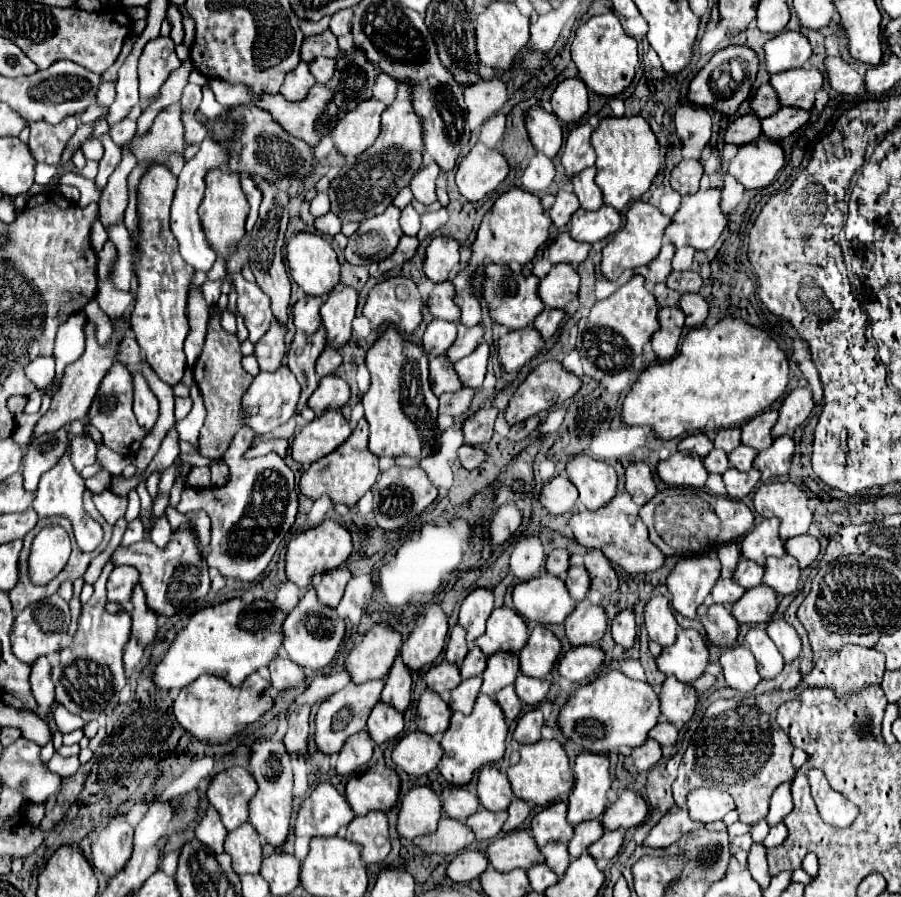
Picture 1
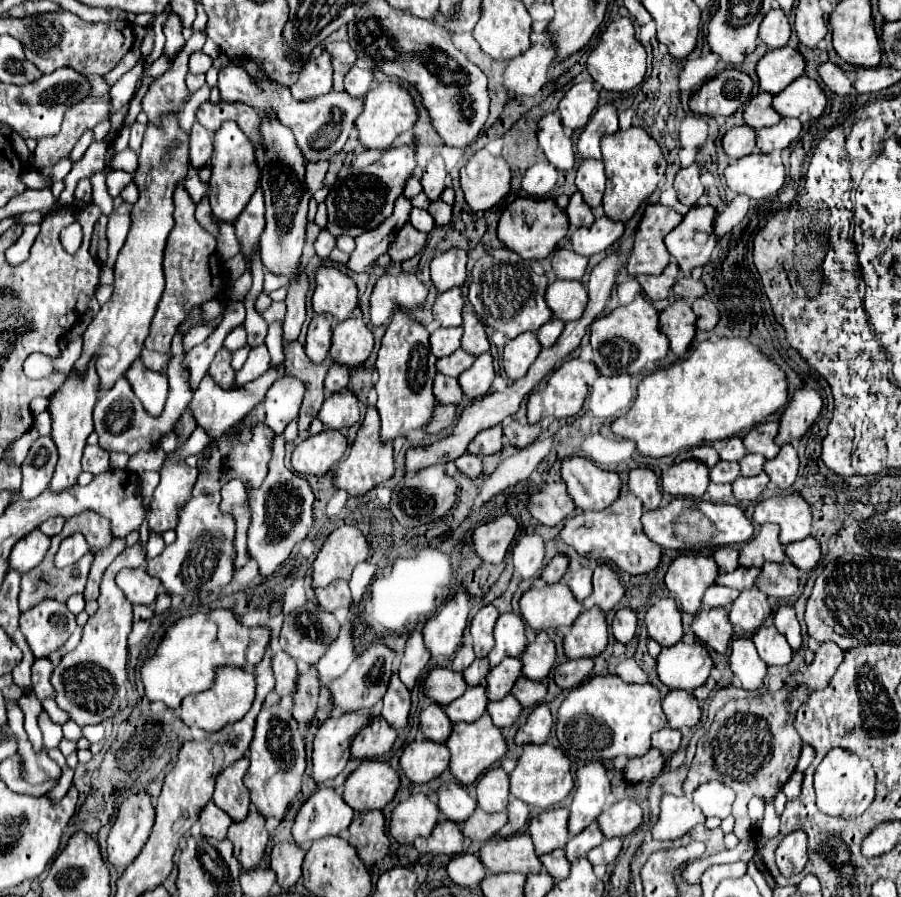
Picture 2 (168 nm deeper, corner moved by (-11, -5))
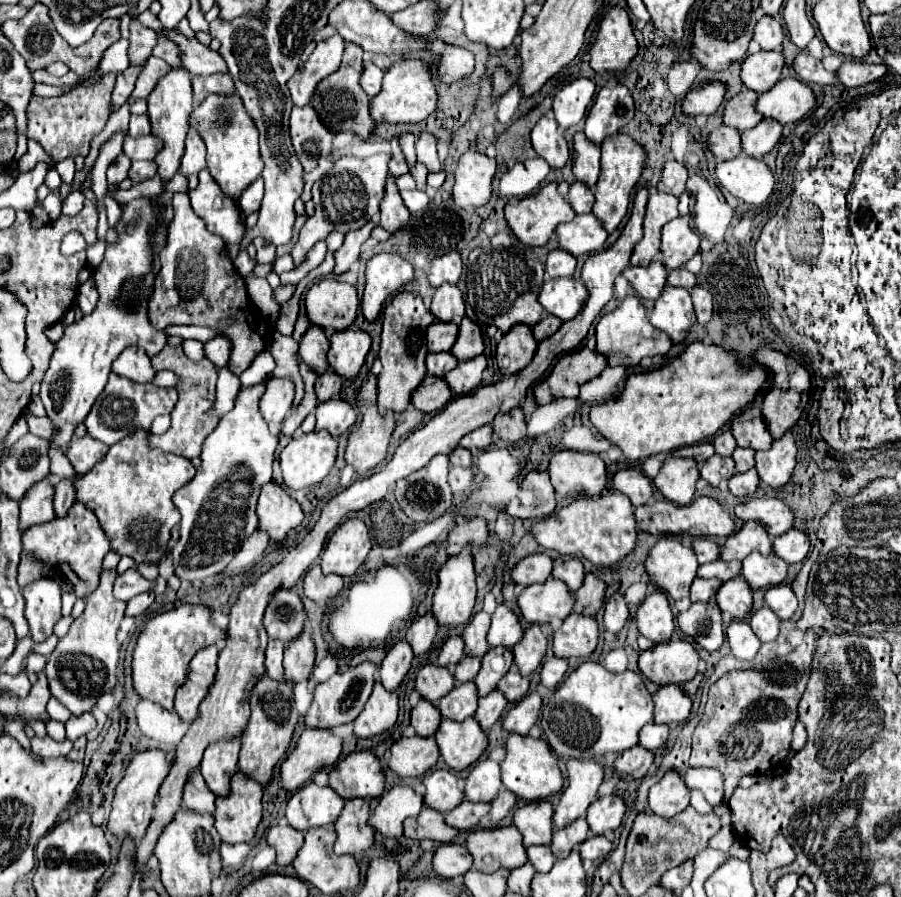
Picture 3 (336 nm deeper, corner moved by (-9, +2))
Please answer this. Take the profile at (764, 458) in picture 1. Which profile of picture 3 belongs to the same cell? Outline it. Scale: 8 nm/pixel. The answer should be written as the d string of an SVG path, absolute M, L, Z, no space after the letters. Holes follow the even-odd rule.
M792 432L772 442L772 448L766 452L756 452L756 470L762 482L778 488L790 480L790 474L796 466L796 444Z

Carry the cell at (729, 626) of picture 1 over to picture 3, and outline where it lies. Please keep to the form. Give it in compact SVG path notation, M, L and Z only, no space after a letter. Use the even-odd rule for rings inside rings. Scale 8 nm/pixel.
M716 600L694 602L686 612L678 614L676 620L682 632L704 650L714 652L722 646L724 628Z

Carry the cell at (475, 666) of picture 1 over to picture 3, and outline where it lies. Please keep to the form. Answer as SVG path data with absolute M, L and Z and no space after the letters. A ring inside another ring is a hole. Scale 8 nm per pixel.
M464 656L460 662L458 662L458 666L456 666L456 672L454 672L454 678L458 680L458 682L470 682L470 680L474 680L474 676L478 674L478 670L480 670L480 658L478 656Z

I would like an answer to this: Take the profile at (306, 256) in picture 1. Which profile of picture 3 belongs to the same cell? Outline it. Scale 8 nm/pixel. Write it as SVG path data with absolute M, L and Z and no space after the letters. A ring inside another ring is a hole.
M322 278L306 292L306 312L324 330L346 330L358 314L358 294L352 284Z

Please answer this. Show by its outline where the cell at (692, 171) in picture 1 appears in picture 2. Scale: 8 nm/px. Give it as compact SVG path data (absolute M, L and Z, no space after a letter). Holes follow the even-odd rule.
M694 163L686 169L680 169L674 179L674 189L678 193L678 201L692 207L704 195L704 187L700 183L700 167Z

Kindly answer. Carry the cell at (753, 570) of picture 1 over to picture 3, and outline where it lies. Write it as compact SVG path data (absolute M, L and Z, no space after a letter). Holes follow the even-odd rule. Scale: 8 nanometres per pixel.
M732 560L732 562L710 562L710 564L704 564L698 568L698 576L700 578L718 578L722 582L726 580L732 580L736 576L740 576L740 570L742 570L742 562L738 560Z

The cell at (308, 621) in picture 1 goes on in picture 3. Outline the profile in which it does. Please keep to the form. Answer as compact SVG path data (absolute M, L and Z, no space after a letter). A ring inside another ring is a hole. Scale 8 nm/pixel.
M278 590L274 594L274 598L272 598L272 602L268 604L266 614L264 614L264 626L266 626L268 636L270 638L278 638L284 644L296 640L304 632L306 622L308 622L308 612L306 612L300 596L296 594L296 590Z

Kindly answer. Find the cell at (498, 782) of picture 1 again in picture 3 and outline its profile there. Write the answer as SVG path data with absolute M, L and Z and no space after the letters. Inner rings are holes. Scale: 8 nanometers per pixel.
M486 758L480 760L468 774L464 796L470 802L492 802L502 786L500 780L500 764Z

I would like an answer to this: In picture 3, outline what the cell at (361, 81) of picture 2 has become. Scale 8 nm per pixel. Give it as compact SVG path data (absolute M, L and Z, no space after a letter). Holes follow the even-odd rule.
M366 62L366 64L364 64L364 72L362 72L362 76L360 76L360 86L362 86L364 92L372 98L374 94L380 92L382 78L384 78L384 72L382 72L376 64Z

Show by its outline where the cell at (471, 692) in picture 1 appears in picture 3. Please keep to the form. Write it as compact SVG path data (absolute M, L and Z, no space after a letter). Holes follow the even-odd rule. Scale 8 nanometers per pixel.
M464 682L458 684L452 692L448 692L440 702L436 702L438 710L442 712L444 718L450 720L466 720L476 714L478 708L478 688L474 682Z

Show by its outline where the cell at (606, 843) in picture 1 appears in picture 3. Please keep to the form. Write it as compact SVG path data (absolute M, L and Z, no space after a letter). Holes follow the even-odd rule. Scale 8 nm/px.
M592 836L580 846L580 856L584 860L588 858L596 860L596 858L604 858L610 850L612 850L612 842L606 836Z

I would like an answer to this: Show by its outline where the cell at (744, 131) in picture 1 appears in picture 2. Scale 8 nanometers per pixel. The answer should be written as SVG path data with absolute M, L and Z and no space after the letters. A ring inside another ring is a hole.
M748 125L732 127L722 137L722 149L730 159L740 159L756 151L756 133Z

